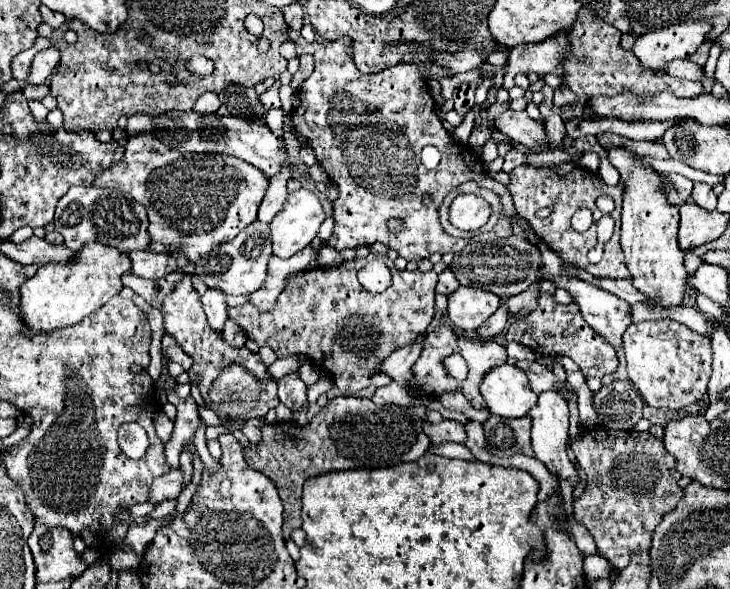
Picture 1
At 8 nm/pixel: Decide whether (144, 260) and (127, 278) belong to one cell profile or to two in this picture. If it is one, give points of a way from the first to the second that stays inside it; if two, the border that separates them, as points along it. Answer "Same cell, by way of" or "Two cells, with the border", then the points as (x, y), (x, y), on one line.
Two cells, with the border (131, 272), (134, 273), (134, 275), (137, 275), (138, 277), (144, 279), (161, 279), (164, 278), (166, 275), (169, 275), (170, 273), (176, 271)

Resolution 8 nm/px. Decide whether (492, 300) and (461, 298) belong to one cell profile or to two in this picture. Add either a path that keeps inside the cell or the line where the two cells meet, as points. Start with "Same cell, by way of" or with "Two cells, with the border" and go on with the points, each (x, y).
Same cell, by way of (486, 296)

